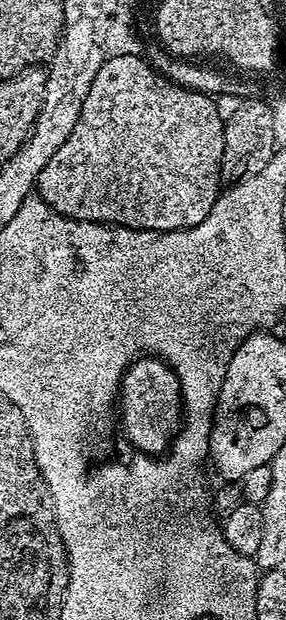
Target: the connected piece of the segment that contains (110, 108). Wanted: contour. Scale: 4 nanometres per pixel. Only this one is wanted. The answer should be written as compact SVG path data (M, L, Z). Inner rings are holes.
M118 52L107 57L96 73L91 90L83 102L79 120L76 122L75 128L72 129L72 134L68 136L66 143L55 152L47 167L40 172L37 178L37 197L43 198L57 214L63 214L65 218L73 218L76 222L113 224L115 227L127 230L156 230L159 232L191 230L193 226L199 226L209 216L215 200L220 196L218 170L222 167L224 132L226 131L223 115L218 115L218 106L213 102L215 99L209 93L187 89L185 86L171 81L155 70L145 57L137 58L134 54L122 53Z

